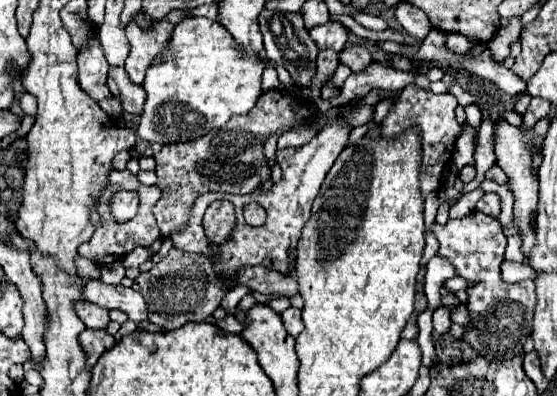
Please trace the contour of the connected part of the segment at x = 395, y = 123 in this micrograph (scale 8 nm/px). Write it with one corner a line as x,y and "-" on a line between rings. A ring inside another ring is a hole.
408,84
402,94
396,98
392,104
388,116
382,122
382,136
384,138
394,138
396,134
404,132
408,126
420,126
422,128
422,148
424,148
424,160
422,166
428,168
428,164
438,164
440,160
434,158
450,158
454,150
454,136
460,130
456,118
454,118
454,108
458,106
456,98
452,94
434,94
430,90
418,88
416,84
-
432,158
432,160
428,160

